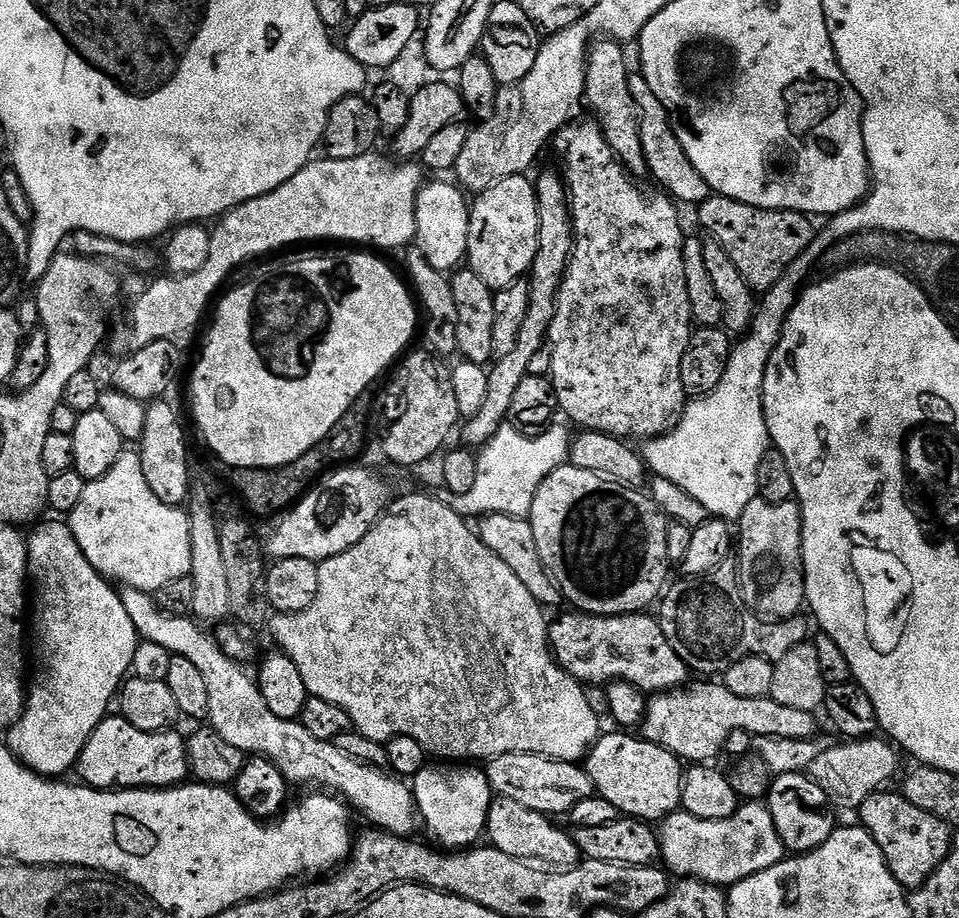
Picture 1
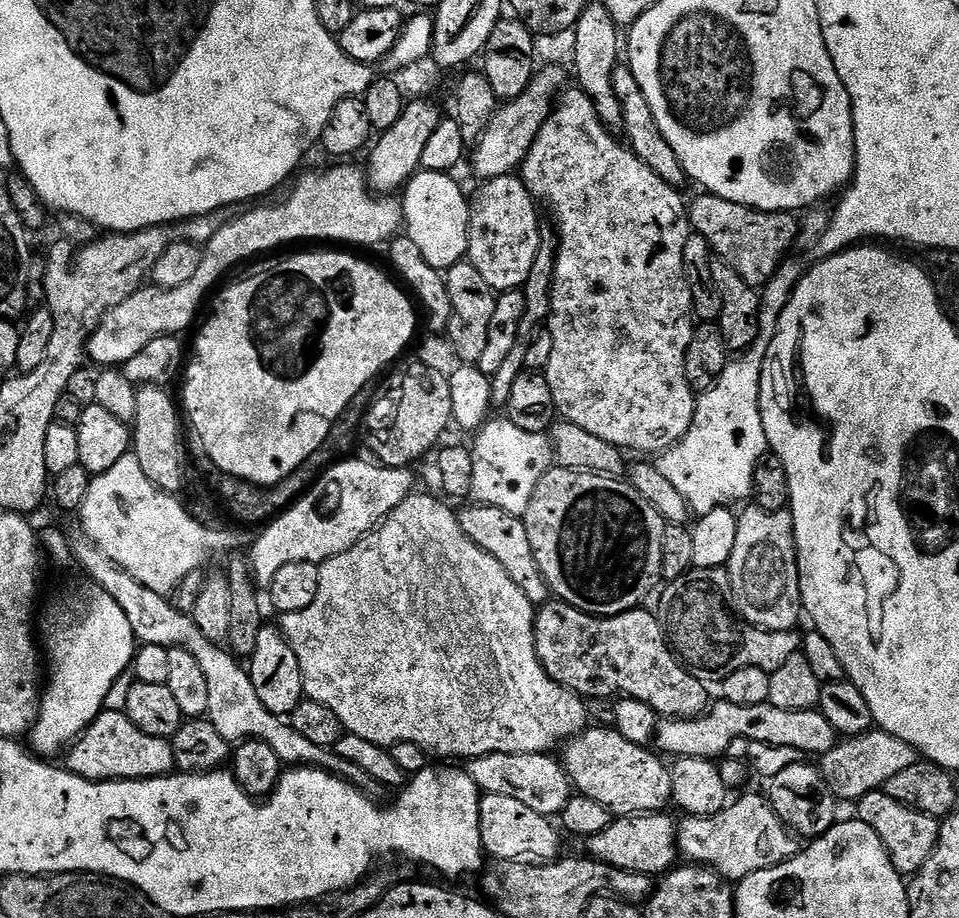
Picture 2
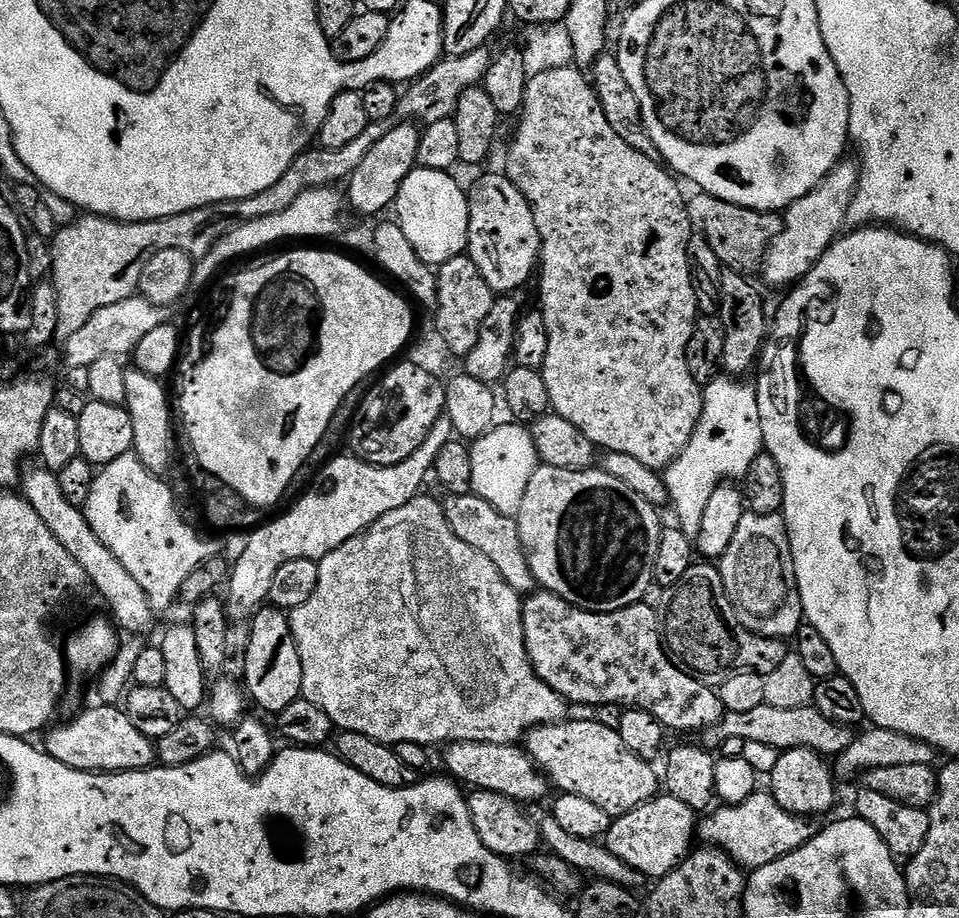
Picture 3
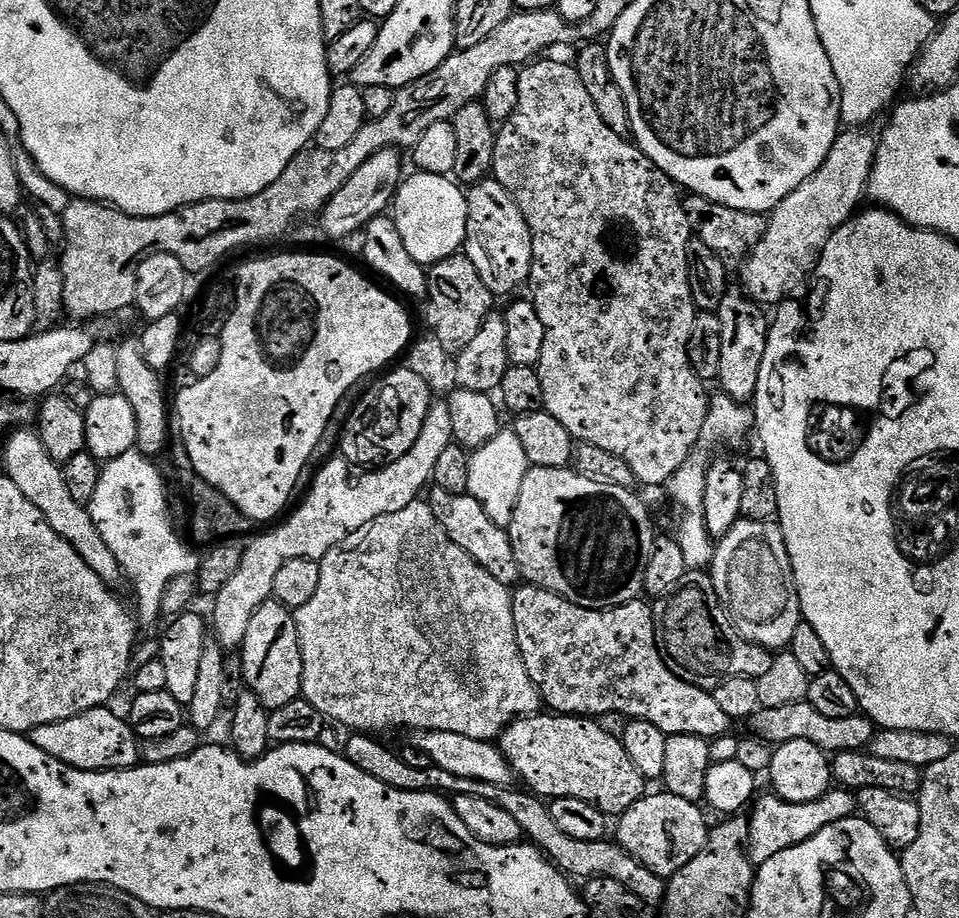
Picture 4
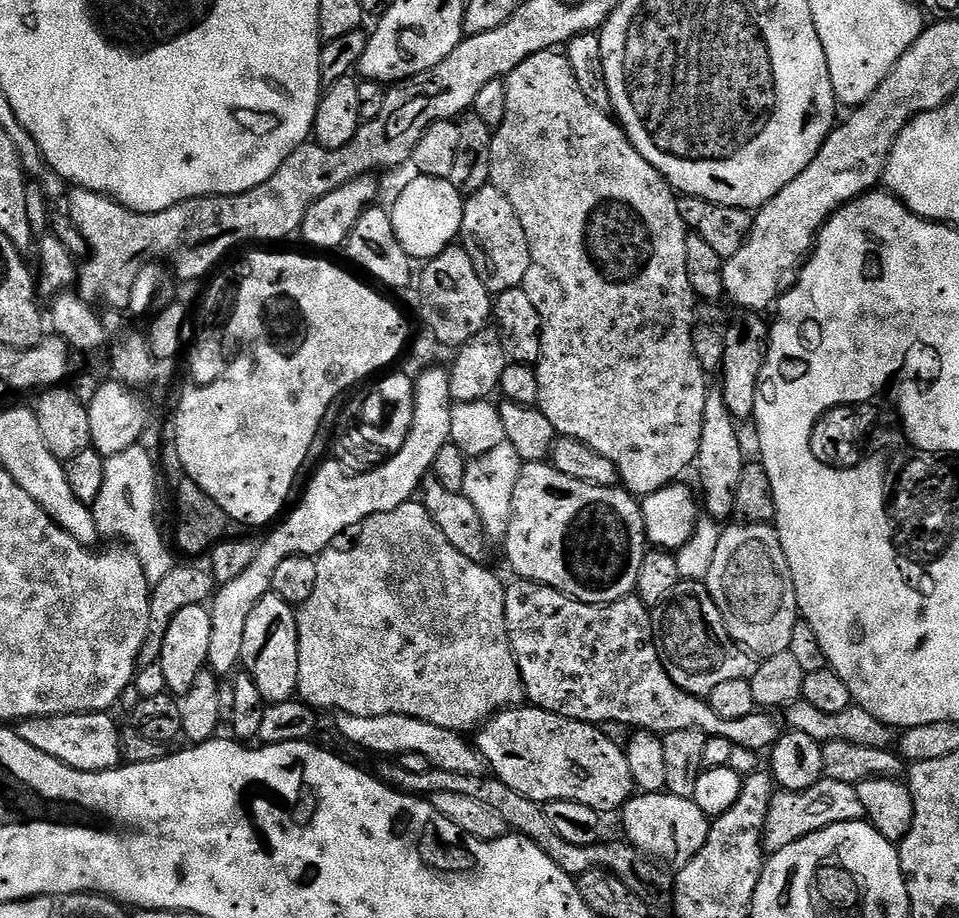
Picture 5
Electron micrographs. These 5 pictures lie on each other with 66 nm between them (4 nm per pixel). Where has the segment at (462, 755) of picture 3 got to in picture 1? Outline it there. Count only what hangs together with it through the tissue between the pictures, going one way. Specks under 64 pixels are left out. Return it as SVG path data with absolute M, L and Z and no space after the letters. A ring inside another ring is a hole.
M515 752L491 757L487 761L486 771L493 793L502 798L510 798L526 806L526 810L541 812L549 818L563 817L582 798L590 798L594 794L592 779L585 767L570 760L555 760L549 756Z

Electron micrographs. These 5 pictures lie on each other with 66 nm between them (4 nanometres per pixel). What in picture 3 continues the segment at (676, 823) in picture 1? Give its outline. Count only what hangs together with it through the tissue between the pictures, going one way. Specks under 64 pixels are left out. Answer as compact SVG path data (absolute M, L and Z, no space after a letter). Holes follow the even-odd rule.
M757 790L741 804L720 806L709 811L699 821L698 836L705 845L721 848L732 860L745 870L755 870L778 862L786 854L798 850L812 841L818 828L809 817L792 816L772 796L771 791Z

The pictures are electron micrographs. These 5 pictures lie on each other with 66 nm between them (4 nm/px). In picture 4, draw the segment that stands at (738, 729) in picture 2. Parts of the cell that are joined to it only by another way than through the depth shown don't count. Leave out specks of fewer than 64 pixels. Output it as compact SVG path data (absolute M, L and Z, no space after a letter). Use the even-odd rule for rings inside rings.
M806 702L777 708L761 708L752 715L750 727L769 746L798 742L798 738L806 738L806 742L814 742L814 746L818 746L823 752L829 754L858 752L867 749L871 745L872 737L878 731L877 725L863 714L857 714L850 718L825 718L824 715L818 714L818 710L814 710L814 706L810 706Z

